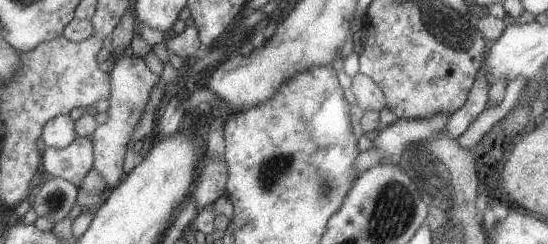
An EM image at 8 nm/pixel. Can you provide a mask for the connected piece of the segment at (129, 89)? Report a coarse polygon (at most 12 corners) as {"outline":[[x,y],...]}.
{"outline":[[148,58],[114,61],[107,119],[92,133],[92,167],[117,187],[123,155],[158,83]]}

